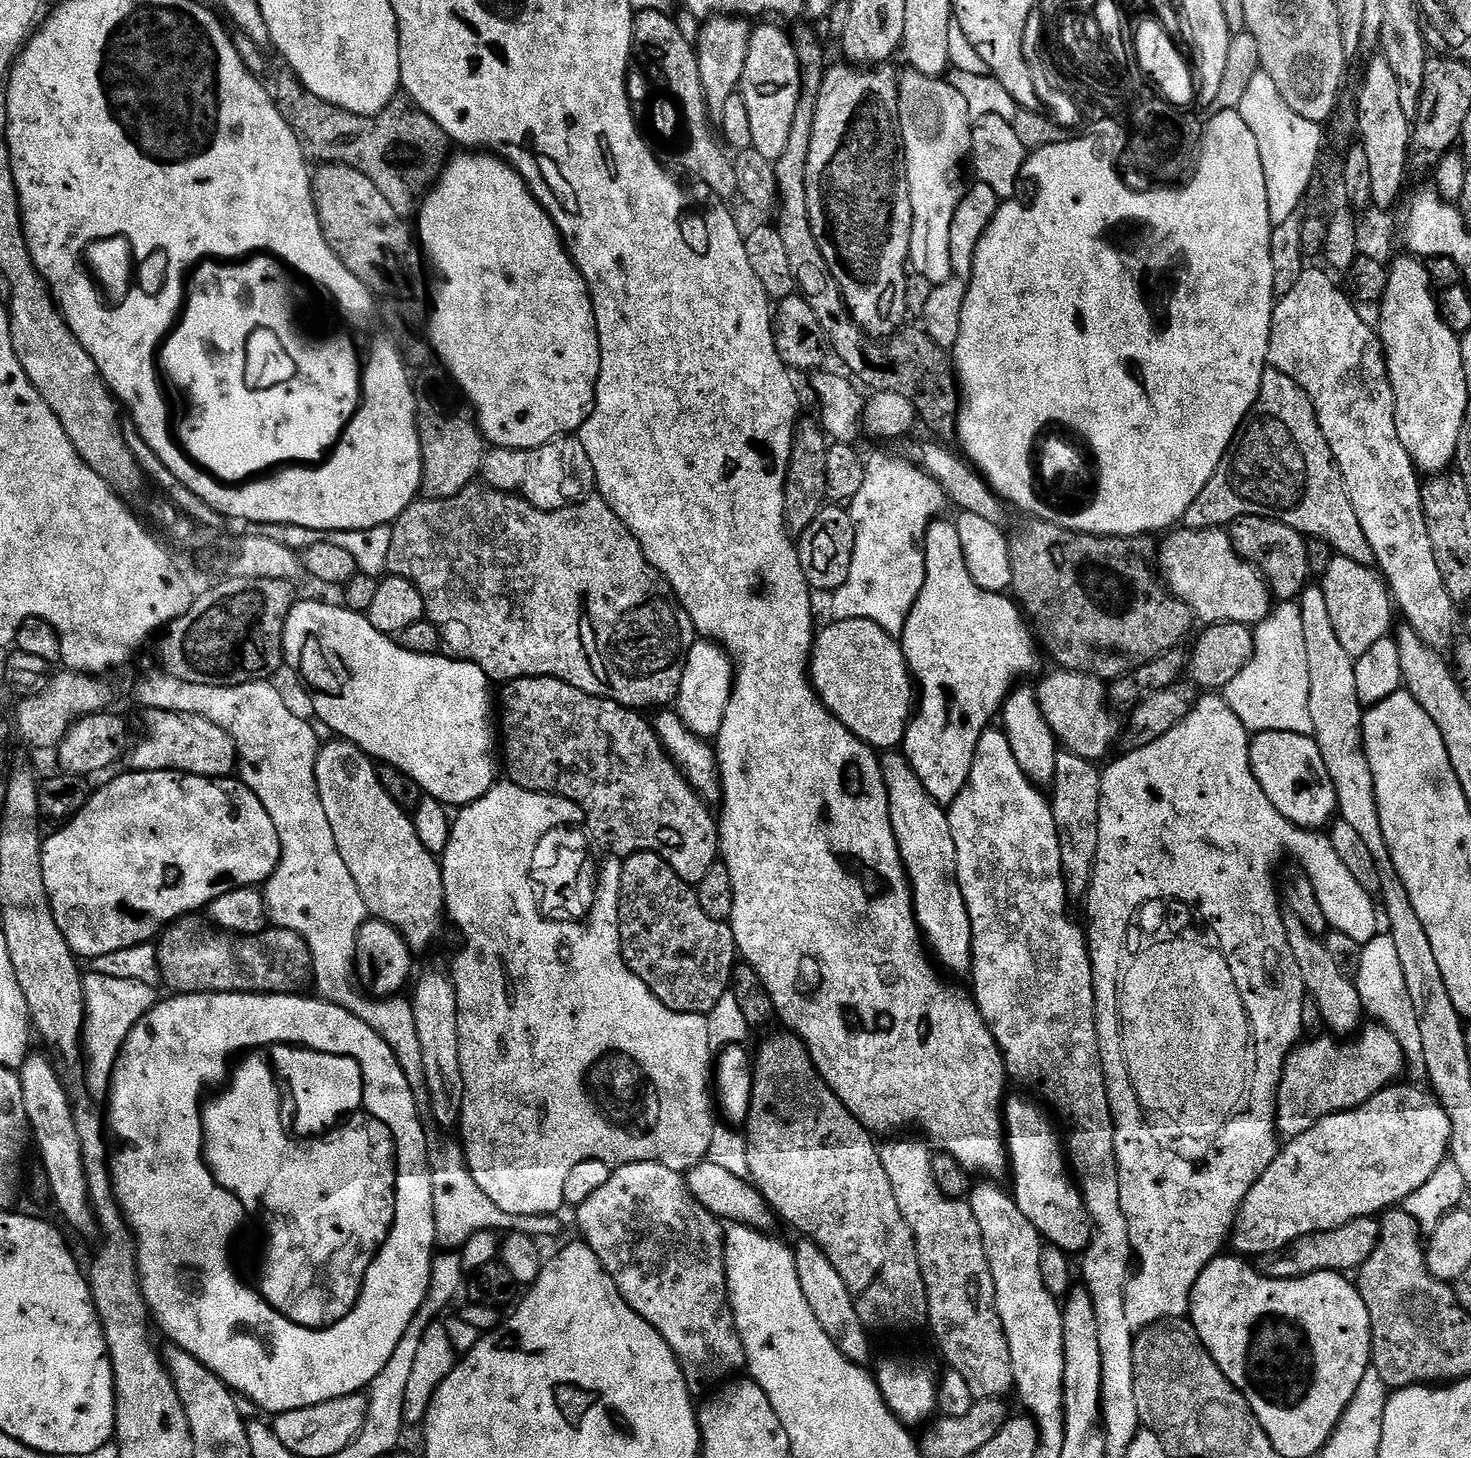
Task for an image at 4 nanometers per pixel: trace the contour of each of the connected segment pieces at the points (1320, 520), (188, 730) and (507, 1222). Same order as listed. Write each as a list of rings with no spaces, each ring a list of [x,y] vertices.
[[[1271,366],[1264,369],[1256,405],[1244,419],[1244,425],[1233,438],[1218,470],[1214,470],[1202,494],[1198,494],[1190,510],[1186,510],[1182,524],[1185,528],[1214,528],[1231,525],[1239,516],[1270,516],[1298,530],[1305,538],[1324,539],[1339,555],[1359,564],[1373,563],[1372,547],[1370,542],[1366,542],[1366,534],[1362,534],[1362,522],[1358,522],[1358,514],[1354,514],[1350,494],[1334,454],[1322,434],[1311,398],[1304,393],[1302,386],[1298,386],[1298,382],[1294,382],[1294,378]]]
[[[157,708],[147,709],[144,724],[148,727],[148,733],[141,738],[140,741],[135,741],[134,747],[131,749],[130,757],[132,756],[132,764],[130,764],[133,772],[185,772],[187,776],[214,776],[217,778],[228,778],[237,771],[238,757],[236,754],[236,743],[230,738],[230,734],[226,734],[226,730],[222,730],[222,726],[214,726],[214,722],[210,722],[210,718],[202,718],[198,714],[186,714],[185,712],[163,712]]]
[[[459,1143],[448,1144],[445,1148],[435,1149],[430,1160],[432,1170],[432,1189],[434,1190],[434,1226],[436,1243],[444,1250],[459,1250],[464,1247],[474,1234],[496,1232],[504,1228],[508,1232],[521,1232],[527,1236],[562,1235],[566,1227],[558,1214],[541,1216],[519,1216],[508,1214],[494,1204],[486,1192],[475,1181],[475,1176],[468,1168],[463,1147]]]

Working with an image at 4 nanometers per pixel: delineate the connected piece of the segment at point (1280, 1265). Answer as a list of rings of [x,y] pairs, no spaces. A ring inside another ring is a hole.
[[[1363,1216],[1346,1222],[1346,1226],[1338,1226],[1334,1230],[1322,1230],[1314,1234],[1306,1234],[1295,1240],[1289,1248],[1267,1252],[1259,1257],[1258,1271],[1271,1280],[1296,1280],[1300,1276],[1309,1276],[1319,1272],[1355,1273],[1370,1254],[1374,1254],[1374,1246],[1380,1241],[1380,1220],[1376,1216]]]

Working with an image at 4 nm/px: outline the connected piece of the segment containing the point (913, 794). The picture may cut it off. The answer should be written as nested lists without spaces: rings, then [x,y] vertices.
[[[885,751],[880,756],[880,769],[886,782],[894,838],[908,872],[908,881],[912,883],[912,905],[918,926],[941,969],[967,973],[972,967],[972,927],[956,873],[956,847],[947,811],[930,798],[903,751]]]

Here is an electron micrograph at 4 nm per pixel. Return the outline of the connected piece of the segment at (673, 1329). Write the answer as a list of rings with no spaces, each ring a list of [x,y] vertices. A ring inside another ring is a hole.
[[[630,1162],[613,1167],[610,1179],[591,1198],[586,1198],[586,1202],[582,1202],[574,1213],[576,1215],[575,1227],[584,1235],[581,1236],[583,1243],[588,1244],[594,1250],[594,1254],[598,1254],[604,1269],[608,1271],[610,1278],[614,1278],[624,1301],[643,1320],[650,1322],[650,1326],[654,1326],[654,1330],[658,1330],[658,1334],[662,1334],[662,1338],[668,1343],[677,1360],[680,1361],[680,1369],[684,1371],[688,1390],[693,1397],[703,1397],[705,1394],[711,1393],[717,1386],[723,1385],[729,1378],[745,1371],[748,1355],[742,1346],[742,1338],[738,1334],[736,1319],[732,1313],[732,1304],[728,1300],[728,1279],[724,1265],[725,1225],[717,1220],[714,1214],[710,1214],[710,1210],[706,1210],[706,1206],[702,1206],[702,1202],[698,1202],[698,1198],[694,1198],[685,1173],[670,1170],[670,1166],[658,1162]]]

